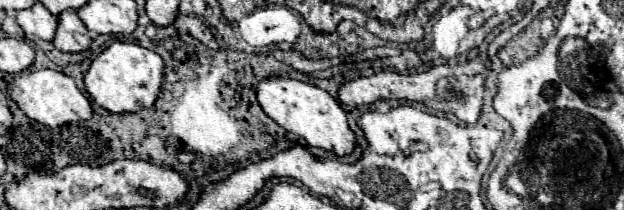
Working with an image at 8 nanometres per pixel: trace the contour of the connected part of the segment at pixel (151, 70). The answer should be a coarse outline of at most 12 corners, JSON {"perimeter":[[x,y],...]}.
{"perimeter":[[116,40],[92,60],[84,88],[118,114],[156,102],[164,62]]}

